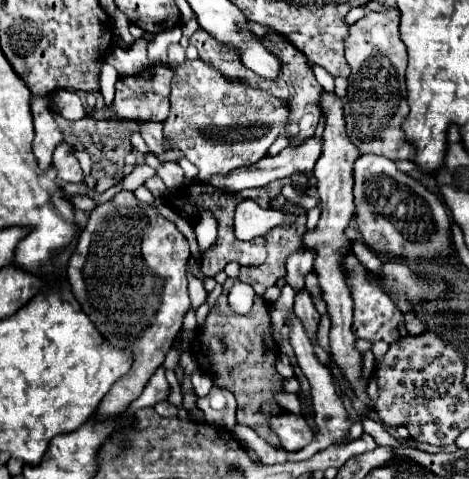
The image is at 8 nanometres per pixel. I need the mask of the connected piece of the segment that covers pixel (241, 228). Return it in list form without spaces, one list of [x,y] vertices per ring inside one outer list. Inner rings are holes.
[[[241,201],[235,211],[235,237],[241,241],[251,241],[255,237],[267,235],[269,229],[285,219],[295,219],[275,209],[261,209],[255,201]]]

